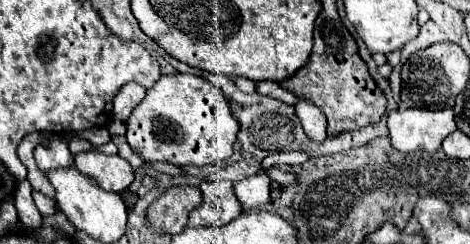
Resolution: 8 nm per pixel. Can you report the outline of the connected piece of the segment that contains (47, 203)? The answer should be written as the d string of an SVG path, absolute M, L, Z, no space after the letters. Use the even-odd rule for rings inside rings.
M33 190L33 198L35 198L35 206L37 206L37 210L41 212L43 218L49 218L49 216L57 214L57 206L55 206L53 198L41 194L39 190Z

